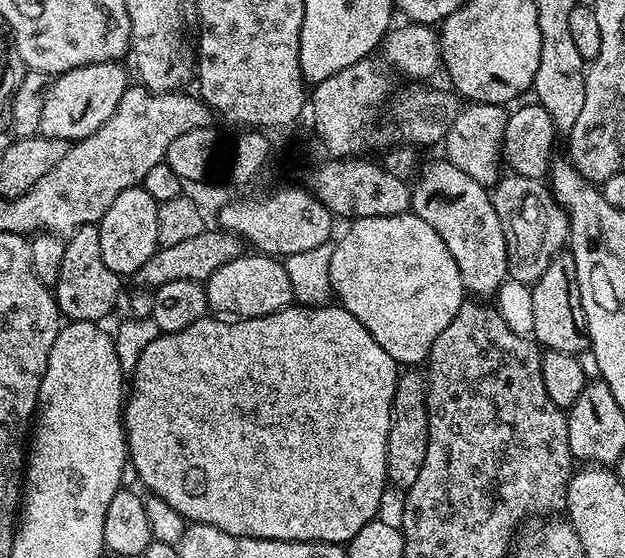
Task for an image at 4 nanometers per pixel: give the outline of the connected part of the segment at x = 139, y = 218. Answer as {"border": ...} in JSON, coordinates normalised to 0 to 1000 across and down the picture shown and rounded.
{"border":[[[227,332],[213,337],[200,337],[174,366],[174,380],[155,400],[158,421],[162,423],[162,459],[168,464],[173,480],[181,480],[181,487],[192,495],[221,493],[222,484],[254,446],[251,430],[251,380],[254,364],[245,358],[245,351],[237,341],[230,341]]]}

